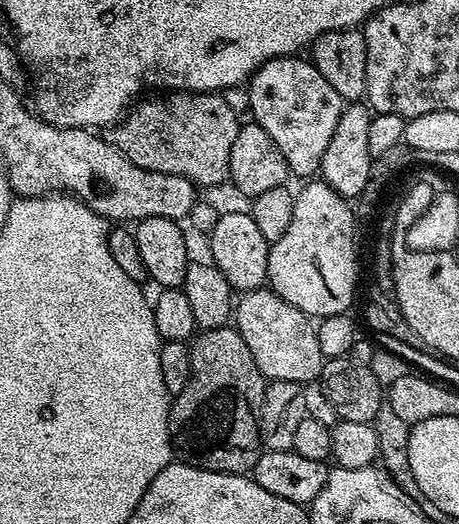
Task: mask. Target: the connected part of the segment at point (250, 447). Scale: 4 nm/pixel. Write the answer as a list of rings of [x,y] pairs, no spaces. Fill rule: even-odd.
[[[230,325],[211,329],[210,331],[201,331],[200,334],[192,340],[189,356],[191,357],[191,377],[187,381],[187,389],[179,393],[173,400],[169,409],[169,433],[176,458],[183,463],[189,463],[193,467],[198,467],[204,471],[222,471],[225,475],[245,475],[252,472],[255,461],[259,461],[263,444],[261,442],[261,406],[267,380],[259,365],[255,365],[255,357],[251,357],[251,349],[247,349],[247,341],[237,332],[236,326]]]

